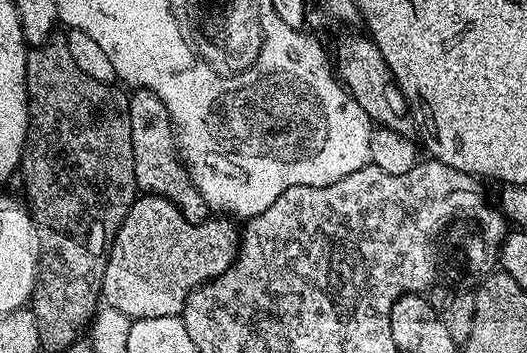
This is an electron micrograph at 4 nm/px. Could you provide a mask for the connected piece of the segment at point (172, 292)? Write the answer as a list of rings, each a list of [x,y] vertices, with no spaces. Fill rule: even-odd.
[[[142,194],[132,205],[113,245],[109,249],[109,260],[105,270],[105,280],[101,283],[100,298],[104,306],[119,309],[129,320],[147,317],[180,316],[185,310],[187,297],[197,287],[210,283],[223,274],[237,259],[239,227],[232,218],[210,217],[202,223],[192,223],[167,201],[158,195]]]

